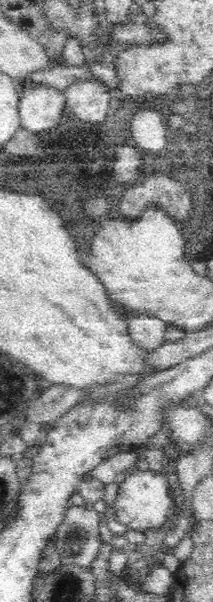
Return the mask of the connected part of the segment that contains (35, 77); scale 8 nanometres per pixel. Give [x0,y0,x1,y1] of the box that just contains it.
[30,64,96,92]

